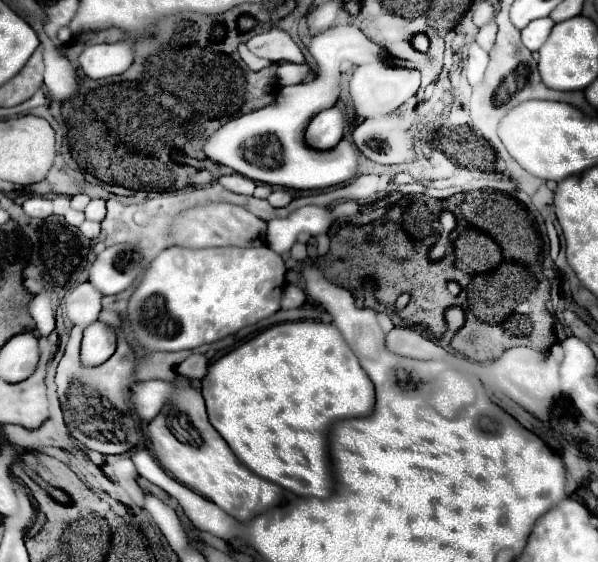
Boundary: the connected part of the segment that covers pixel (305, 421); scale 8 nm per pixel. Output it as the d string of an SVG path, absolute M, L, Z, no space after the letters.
M292 321L264 329L210 365L202 379L202 395L210 423L250 471L300 497L320 499L328 497L334 487L326 449L328 423L334 421L334 417L366 415L374 407L374 385L360 367L358 357L342 333L332 323L322 321Z

